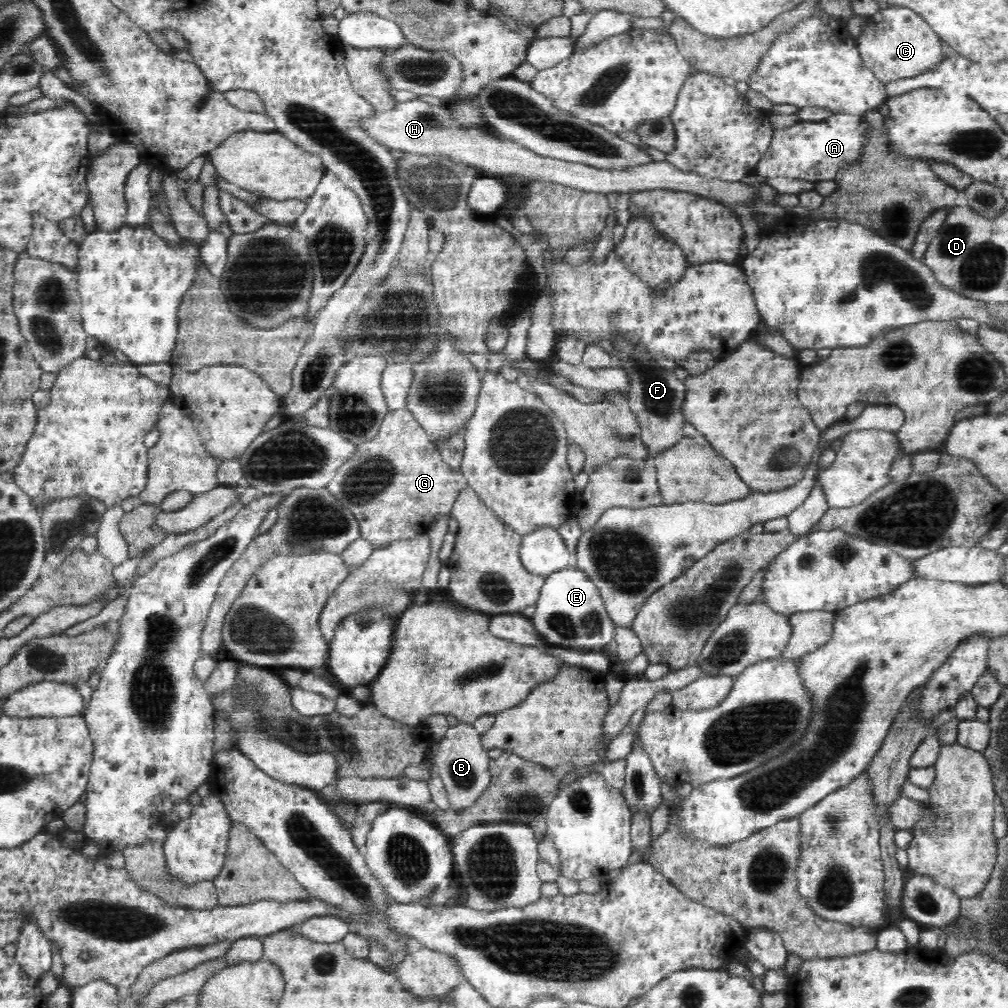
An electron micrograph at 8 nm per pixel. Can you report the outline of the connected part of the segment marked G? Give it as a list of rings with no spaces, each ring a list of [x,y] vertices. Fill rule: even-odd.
[[[406,409],[390,411],[374,440],[359,444],[328,484],[331,492],[359,522],[362,538],[374,547],[428,534],[436,516],[451,516],[468,482],[444,462],[424,429]]]

